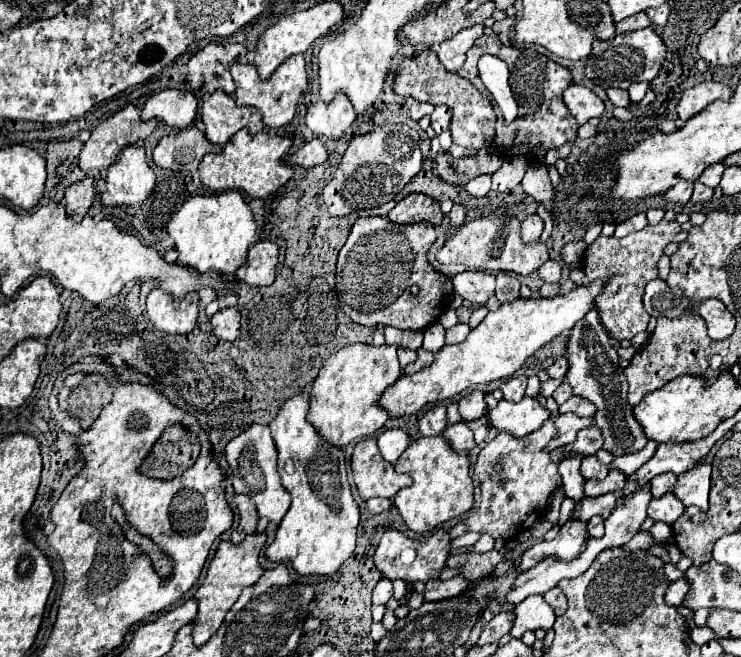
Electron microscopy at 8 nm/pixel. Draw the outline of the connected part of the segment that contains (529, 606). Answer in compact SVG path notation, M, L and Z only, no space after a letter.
M529 596L521 604L515 606L515 624L511 628L511 636L521 638L527 630L551 630L555 622L553 608L543 600L543 596Z

